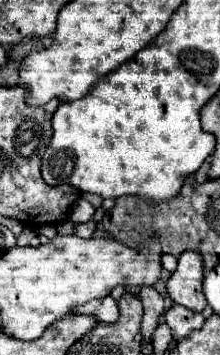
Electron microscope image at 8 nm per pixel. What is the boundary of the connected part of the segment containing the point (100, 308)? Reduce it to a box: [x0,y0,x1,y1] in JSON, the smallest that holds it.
[72,296,118,322]

